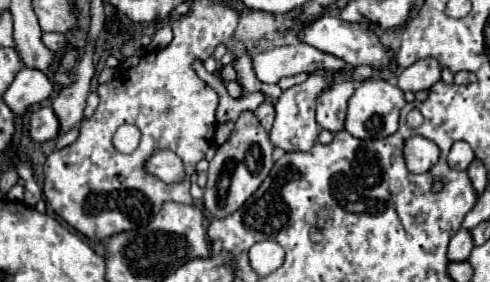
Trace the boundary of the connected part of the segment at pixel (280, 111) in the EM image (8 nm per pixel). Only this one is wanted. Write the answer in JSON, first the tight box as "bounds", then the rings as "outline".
{"bounds":[270,69,340,151],"outline":[[[318,69],[318,71],[310,73],[304,83],[298,83],[298,85],[282,91],[278,101],[274,103],[276,119],[270,129],[270,141],[274,143],[274,147],[280,147],[284,151],[310,151],[314,147],[318,133],[320,133],[320,127],[314,119],[316,99],[318,99],[318,95],[322,95],[322,91],[332,87],[332,83],[338,79],[338,75],[340,75],[340,71]]]}

